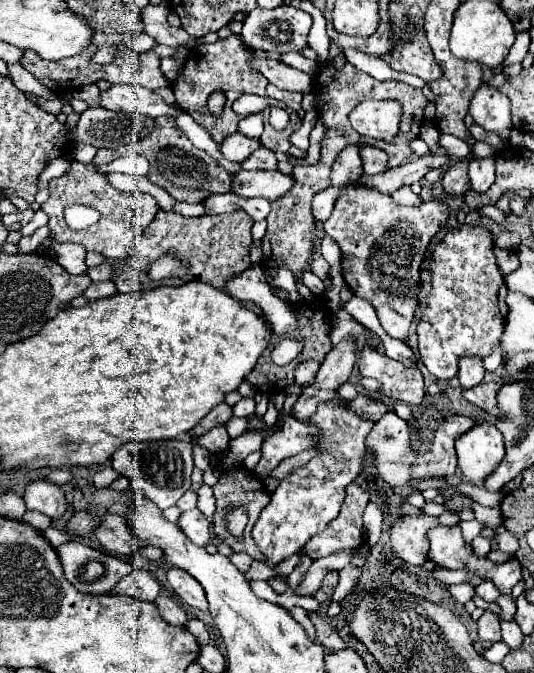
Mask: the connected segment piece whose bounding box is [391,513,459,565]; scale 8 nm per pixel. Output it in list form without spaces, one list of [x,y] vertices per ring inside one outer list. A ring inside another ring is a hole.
[[[443,513],[441,517],[411,517],[411,515],[405,515],[401,519],[397,519],[393,523],[393,529],[391,529],[391,547],[393,551],[409,565],[423,565],[423,557],[427,555],[427,531],[431,527],[453,527],[459,523],[459,517],[453,515],[453,513]]]

